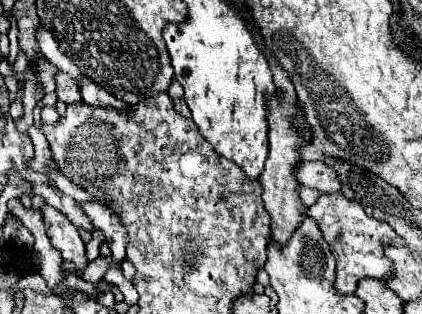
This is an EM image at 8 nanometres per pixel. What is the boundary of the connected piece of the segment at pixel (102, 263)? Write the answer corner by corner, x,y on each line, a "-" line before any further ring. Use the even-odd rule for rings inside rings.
98,256
86,266
86,282
100,282
104,272
110,268
112,256

